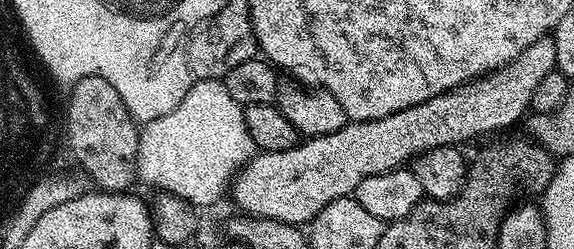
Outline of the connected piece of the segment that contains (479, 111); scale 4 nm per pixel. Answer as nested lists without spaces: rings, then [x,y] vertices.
[[[551,36],[538,39],[534,43],[530,43],[530,47],[526,47],[526,51],[522,51],[522,55],[518,55],[508,65],[504,65],[501,69],[495,69],[493,73],[487,73],[485,77],[478,77],[474,81],[467,81],[464,85],[454,87],[450,91],[446,91],[442,95],[434,95],[434,99],[426,99],[426,103],[418,103],[414,107],[406,107],[402,111],[394,111],[394,115],[386,115],[382,119],[370,119],[369,121],[349,120],[347,125],[341,130],[334,131],[332,134],[324,134],[321,137],[308,137],[301,140],[294,147],[290,147],[286,151],[270,151],[269,153],[257,152],[255,157],[244,164],[243,169],[236,174],[231,186],[230,197],[236,200],[236,205],[240,208],[241,214],[249,217],[265,217],[266,219],[278,219],[282,223],[290,223],[301,227],[307,226],[322,211],[322,207],[326,207],[330,203],[334,203],[334,199],[339,197],[350,197],[355,194],[358,183],[362,183],[362,179],[366,179],[370,175],[386,175],[395,169],[405,168],[409,163],[422,156],[426,151],[437,149],[438,147],[446,147],[454,145],[463,146],[463,141],[472,141],[475,137],[484,137],[487,133],[496,133],[499,129],[508,129],[511,125],[516,125],[531,110],[532,100],[534,99],[534,91],[538,88],[538,82],[546,75],[550,75],[550,71],[556,68],[556,42]]]

